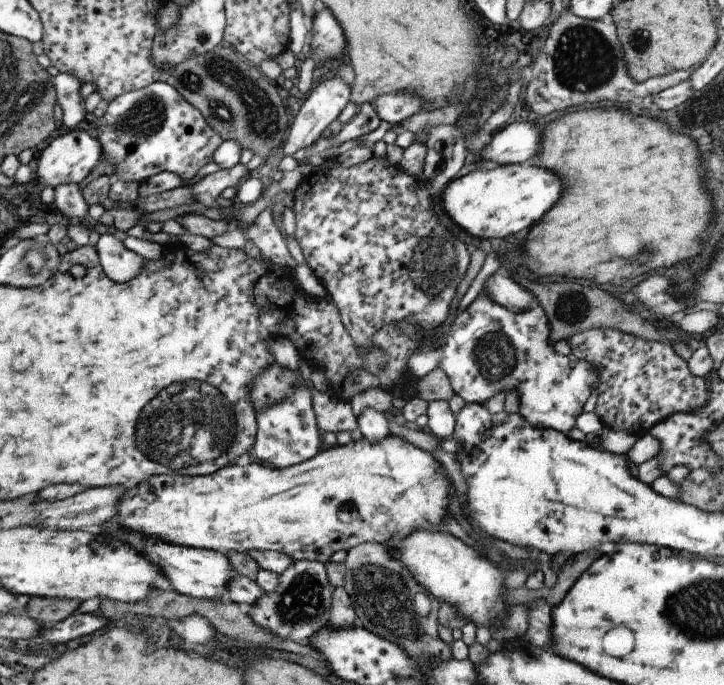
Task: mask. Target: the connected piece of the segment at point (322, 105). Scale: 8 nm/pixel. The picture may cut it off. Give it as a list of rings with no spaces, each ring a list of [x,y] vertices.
[[[332,73],[322,80],[315,88],[310,90],[303,100],[298,110],[297,116],[294,118],[292,125],[288,126],[287,137],[280,148],[278,157],[296,154],[301,148],[310,146],[317,138],[322,137],[322,132],[326,130],[340,116],[340,112],[346,108],[346,104],[350,102],[351,88],[349,88],[342,79]]]

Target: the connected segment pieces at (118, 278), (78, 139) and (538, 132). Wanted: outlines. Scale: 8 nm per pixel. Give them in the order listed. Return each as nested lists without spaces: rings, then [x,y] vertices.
[[[110,234],[100,235],[95,248],[104,272],[118,284],[136,278],[147,264],[143,256],[128,250],[123,242]]]
[[[72,130],[50,141],[48,147],[42,150],[37,160],[38,182],[42,186],[52,186],[54,189],[70,183],[79,185],[86,176],[95,171],[102,159],[103,150],[97,138],[80,130]]]
[[[512,123],[493,132],[493,137],[481,152],[483,165],[511,165],[530,162],[541,149],[542,127],[528,123]]]

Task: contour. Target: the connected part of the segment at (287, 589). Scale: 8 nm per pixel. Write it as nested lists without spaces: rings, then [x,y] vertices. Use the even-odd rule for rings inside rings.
[[[308,559],[297,560],[281,572],[276,590],[265,592],[258,601],[244,608],[259,627],[285,641],[300,643],[328,624],[333,589],[325,563]]]

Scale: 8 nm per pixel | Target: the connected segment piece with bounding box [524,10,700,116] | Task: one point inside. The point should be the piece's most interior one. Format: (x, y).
(581, 62)

